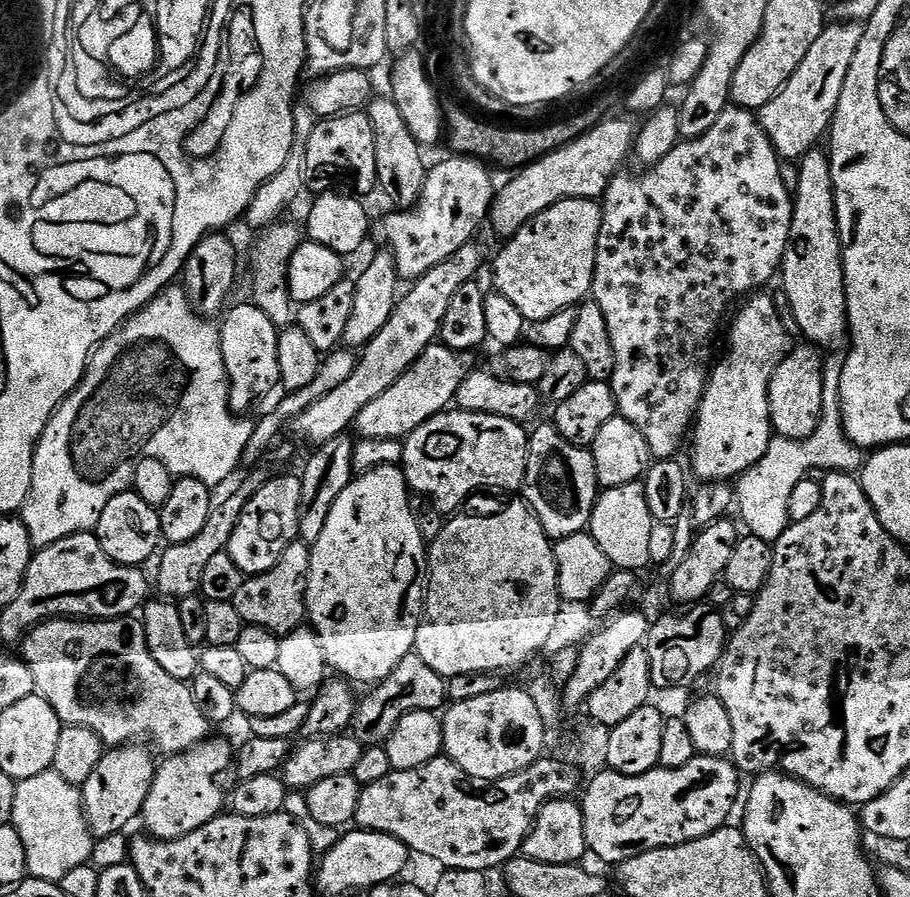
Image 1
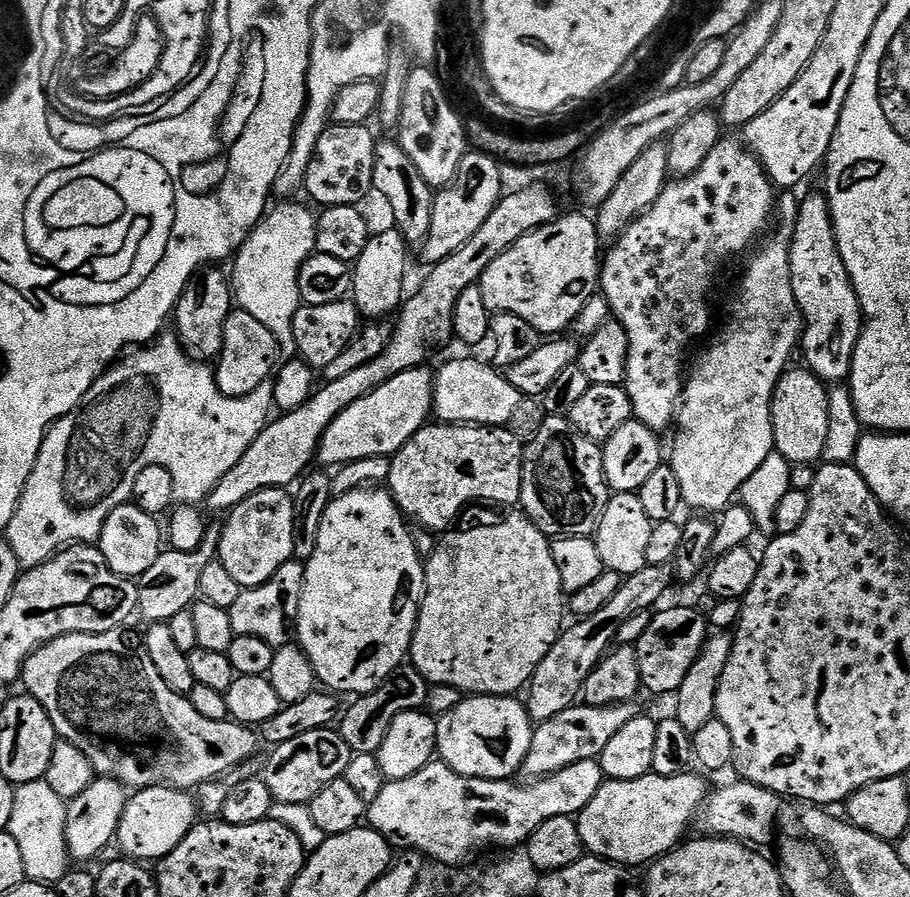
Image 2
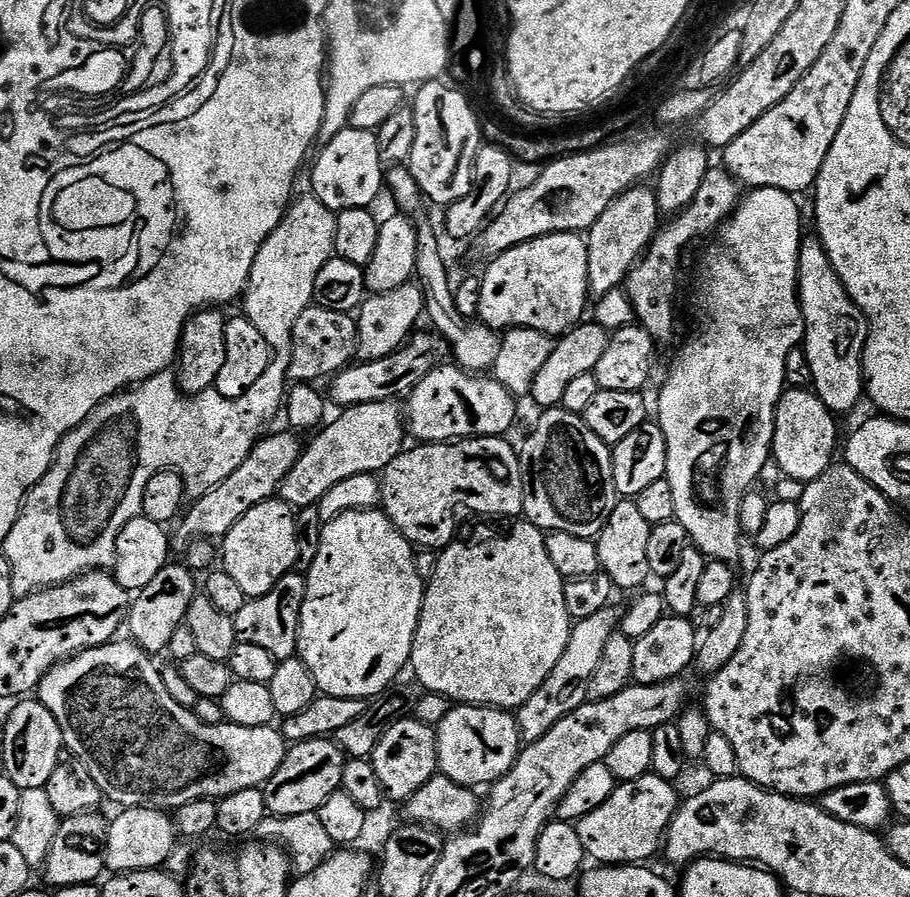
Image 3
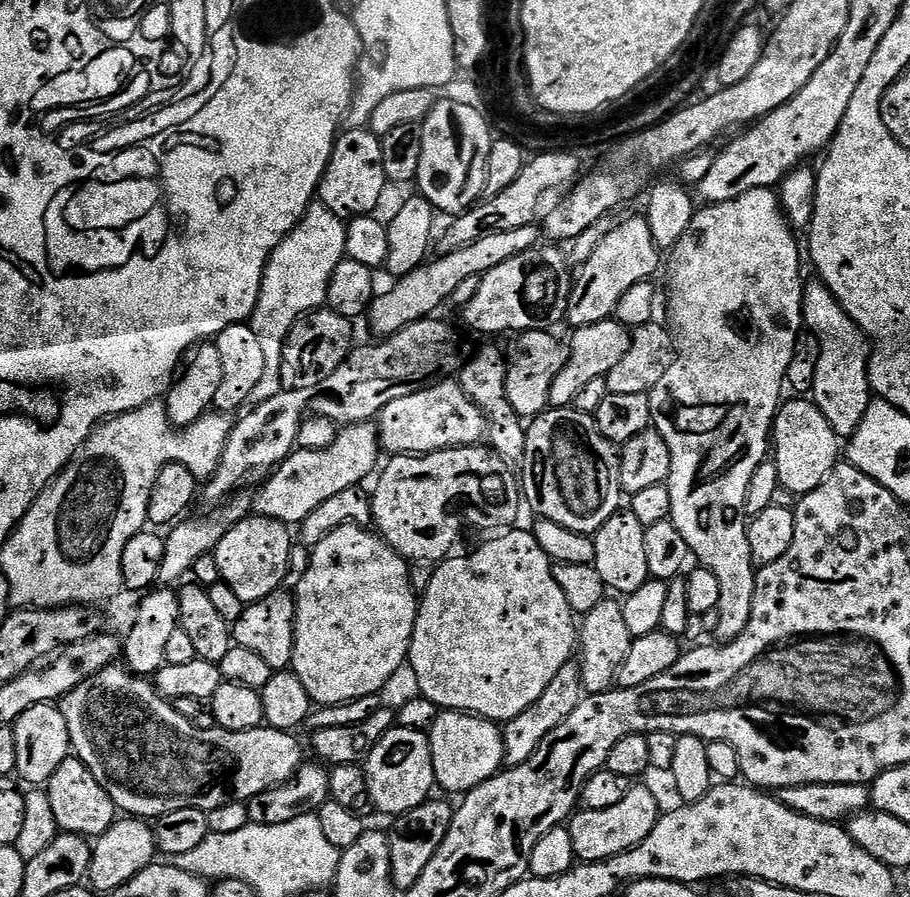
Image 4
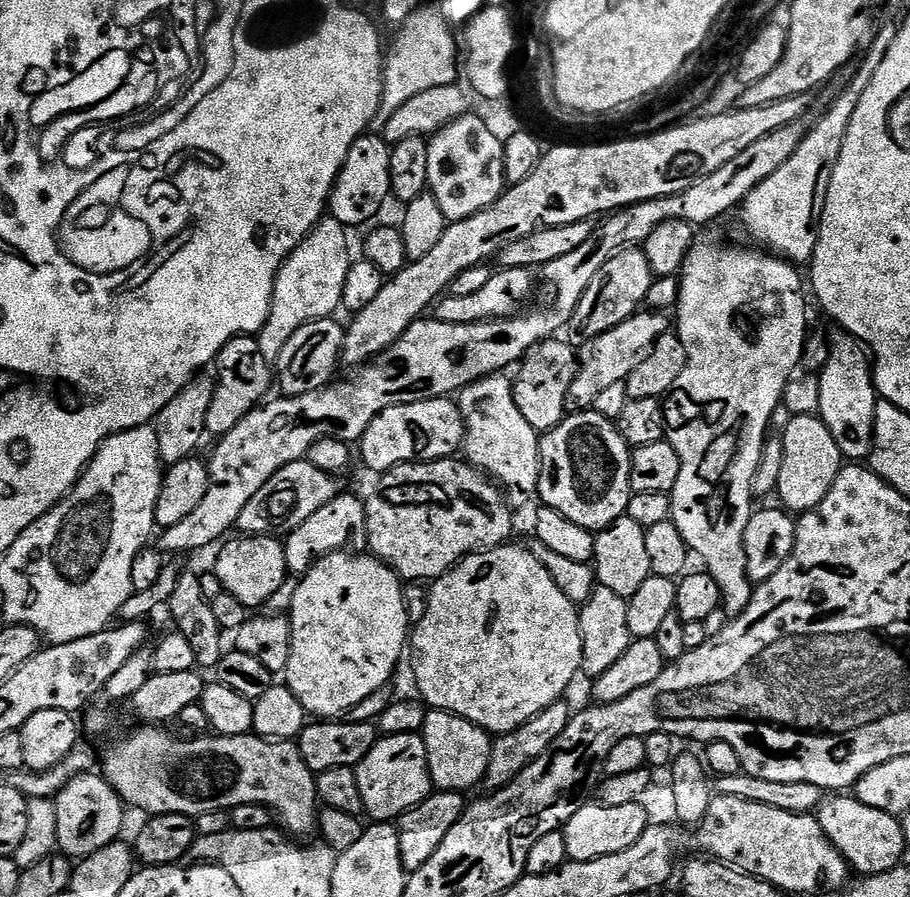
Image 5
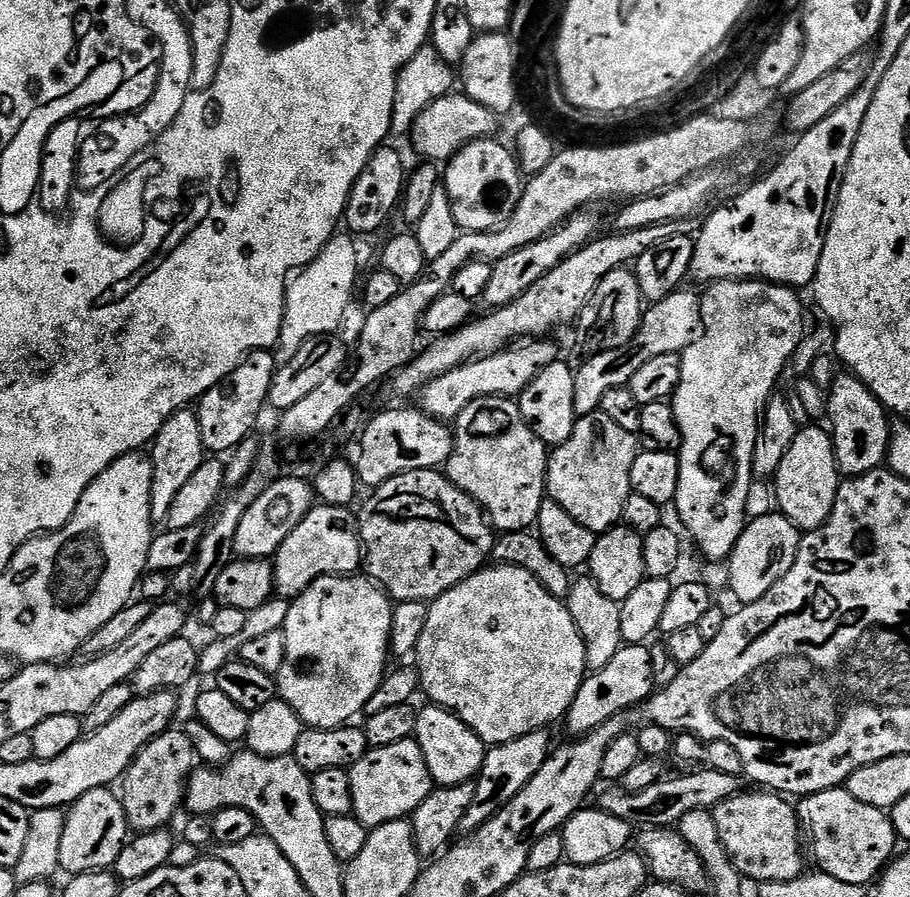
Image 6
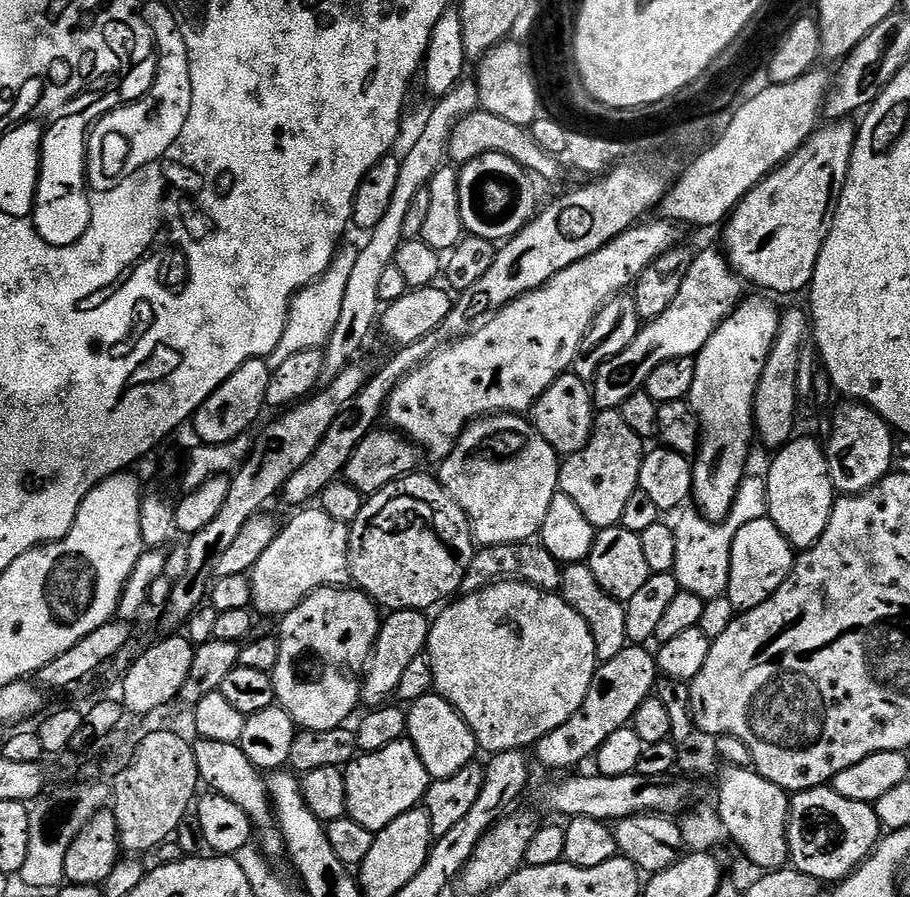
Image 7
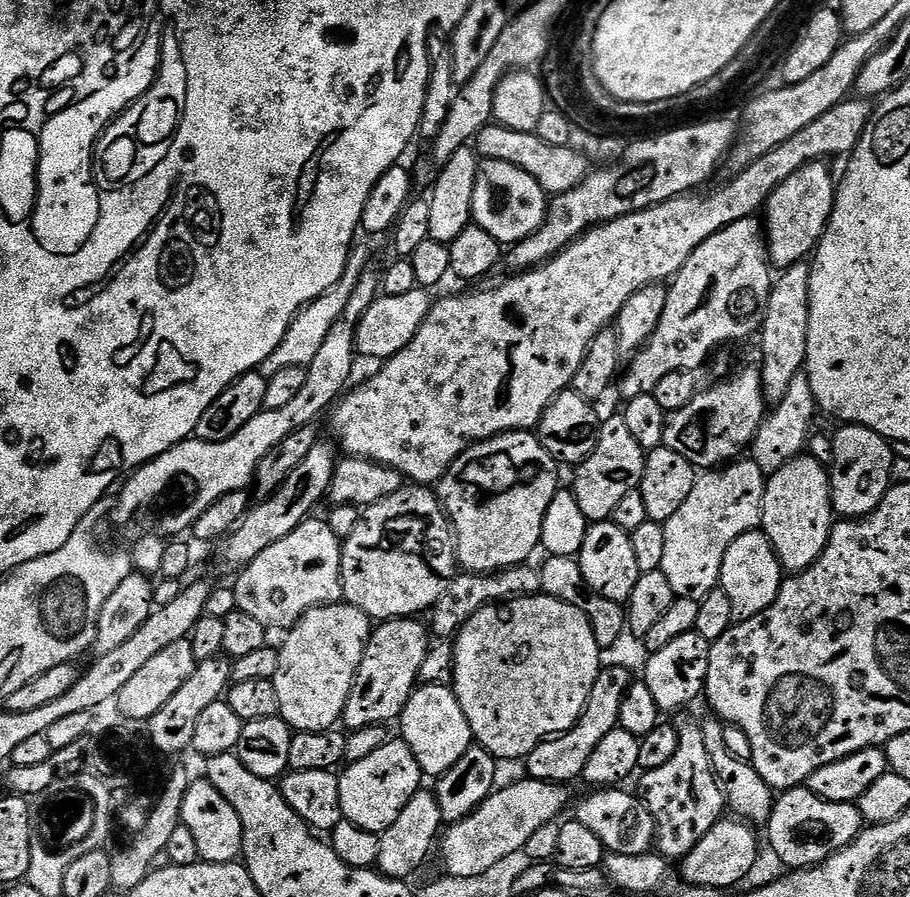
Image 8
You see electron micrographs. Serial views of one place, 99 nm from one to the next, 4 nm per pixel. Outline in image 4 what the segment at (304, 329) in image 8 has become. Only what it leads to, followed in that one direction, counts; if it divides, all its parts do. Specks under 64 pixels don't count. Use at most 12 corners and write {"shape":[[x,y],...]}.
{"shape":[[313,201],[268,259],[250,321],[265,355],[249,405],[282,390],[284,344],[325,307],[341,217]]}

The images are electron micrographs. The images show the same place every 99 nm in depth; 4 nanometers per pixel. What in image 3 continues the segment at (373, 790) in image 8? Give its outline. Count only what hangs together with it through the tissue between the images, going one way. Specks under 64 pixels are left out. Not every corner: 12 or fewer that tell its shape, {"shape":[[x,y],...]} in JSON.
{"shape":[[390,725],[370,757],[385,797],[408,801],[437,775],[436,728]]}

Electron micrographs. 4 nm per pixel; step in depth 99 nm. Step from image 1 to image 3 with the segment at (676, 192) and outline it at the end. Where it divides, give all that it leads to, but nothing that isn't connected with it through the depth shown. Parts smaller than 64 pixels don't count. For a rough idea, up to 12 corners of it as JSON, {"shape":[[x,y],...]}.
{"shape":[[709,167],[690,207],[659,229],[626,291],[653,341],[676,324],[680,259],[711,237],[742,199]]}

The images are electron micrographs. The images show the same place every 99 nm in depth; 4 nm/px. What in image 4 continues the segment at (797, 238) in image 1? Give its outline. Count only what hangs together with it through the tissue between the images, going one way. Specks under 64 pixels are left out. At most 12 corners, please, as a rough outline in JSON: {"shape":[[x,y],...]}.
{"shape":[[822,282],[804,284],[820,353],[811,399],[850,438],[874,396],[870,341]]}

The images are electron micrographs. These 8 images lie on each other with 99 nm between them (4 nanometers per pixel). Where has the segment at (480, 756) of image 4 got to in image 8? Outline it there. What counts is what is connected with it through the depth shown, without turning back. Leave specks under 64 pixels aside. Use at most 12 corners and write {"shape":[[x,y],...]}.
{"shape":[[420,684],[398,727],[425,777],[474,744],[447,684]]}

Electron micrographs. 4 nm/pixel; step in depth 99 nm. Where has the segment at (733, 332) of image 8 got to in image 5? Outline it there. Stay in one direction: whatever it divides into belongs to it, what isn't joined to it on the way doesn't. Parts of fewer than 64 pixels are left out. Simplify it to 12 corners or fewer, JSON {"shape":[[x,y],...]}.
{"shape":[[639,310],[593,338],[566,394],[569,413],[624,384],[669,335],[665,313]]}

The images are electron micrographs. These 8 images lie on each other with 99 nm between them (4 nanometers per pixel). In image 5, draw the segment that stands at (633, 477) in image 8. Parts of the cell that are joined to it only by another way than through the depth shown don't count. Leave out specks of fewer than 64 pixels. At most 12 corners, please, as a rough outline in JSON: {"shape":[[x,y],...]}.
{"shape":[[594,410],[540,436],[536,496],[599,533],[627,513],[630,446]]}

